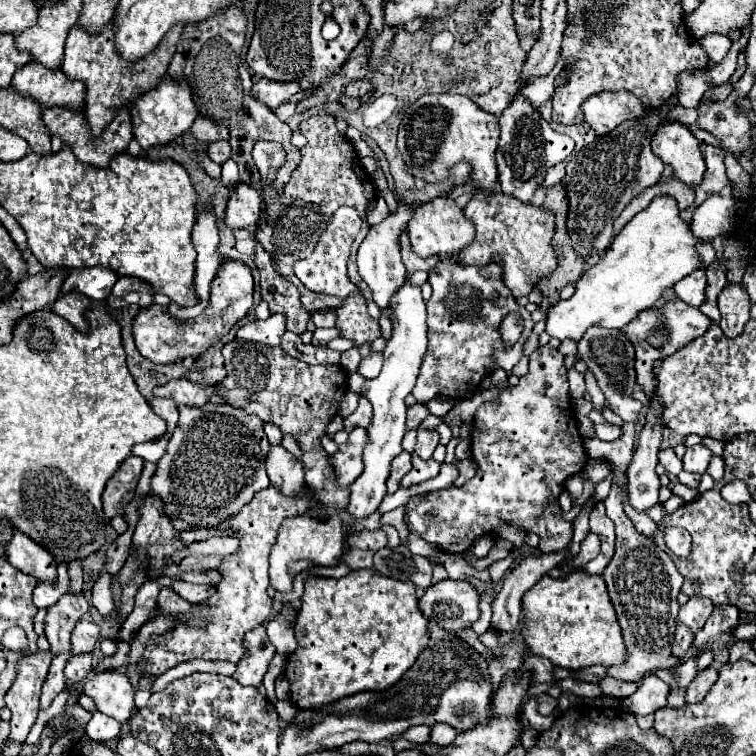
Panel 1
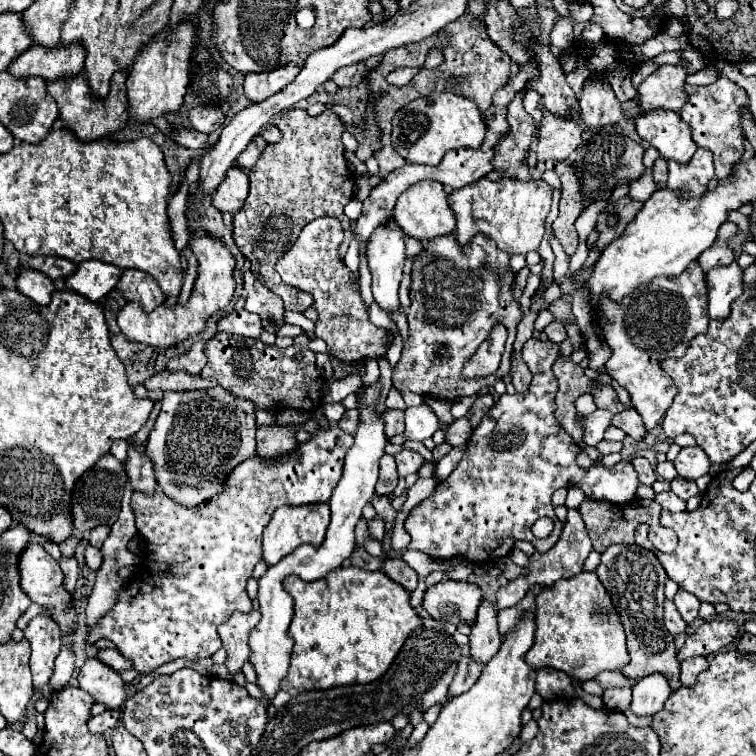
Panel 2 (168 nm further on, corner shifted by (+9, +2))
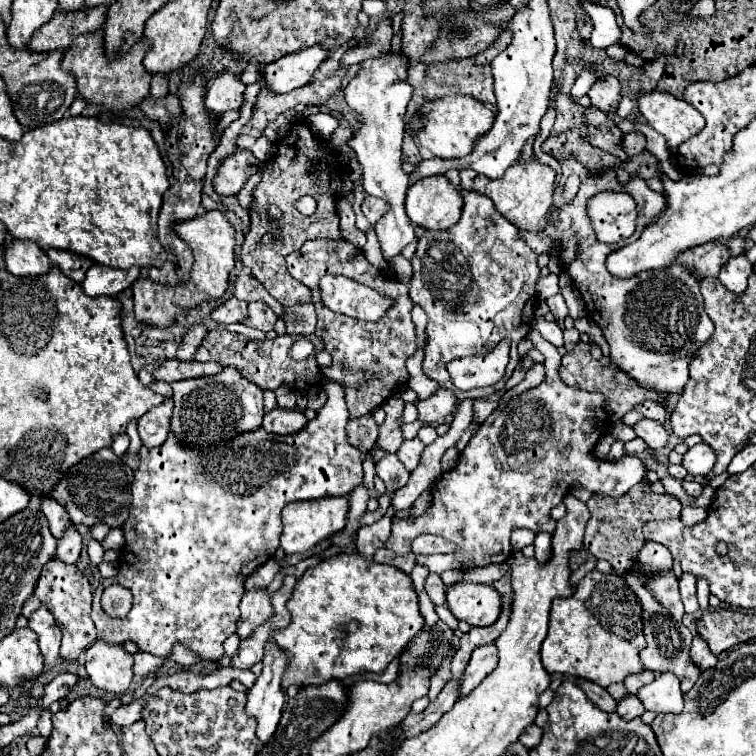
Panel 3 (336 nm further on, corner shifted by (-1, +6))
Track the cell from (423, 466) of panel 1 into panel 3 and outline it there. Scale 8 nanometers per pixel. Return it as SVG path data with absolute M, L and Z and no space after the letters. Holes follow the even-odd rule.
M414 438L414 440L404 440L404 444L402 444L400 450L396 452L396 456L398 456L398 458L402 460L402 464L412 472L412 470L418 466L424 448L426 448L426 446L424 446L418 438Z

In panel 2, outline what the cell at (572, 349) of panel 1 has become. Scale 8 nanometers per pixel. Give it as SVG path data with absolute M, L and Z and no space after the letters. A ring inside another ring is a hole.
M552 320L552 322L544 328L544 332L548 334L548 340L552 340L552 342L556 342L556 344L560 344L560 342L566 338L566 330L564 330L564 326L562 326L558 320Z

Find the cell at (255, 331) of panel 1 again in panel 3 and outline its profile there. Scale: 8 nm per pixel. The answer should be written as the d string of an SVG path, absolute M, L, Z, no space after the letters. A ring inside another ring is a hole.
M238 298L226 300L220 308L212 312L212 320L218 324L234 324L234 322L244 322L248 316L248 304L240 302Z

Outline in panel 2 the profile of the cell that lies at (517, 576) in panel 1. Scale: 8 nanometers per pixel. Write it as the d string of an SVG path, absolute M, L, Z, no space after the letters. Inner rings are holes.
M482 602L478 608L478 620L470 632L470 658L478 664L486 664L500 648L500 634L498 634L498 618L496 610L490 602Z

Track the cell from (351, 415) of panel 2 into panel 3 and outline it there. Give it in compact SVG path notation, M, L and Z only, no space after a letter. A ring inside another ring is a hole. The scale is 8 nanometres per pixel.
M364 414L360 418L348 420L346 432L348 432L350 444L354 444L360 452L368 452L376 444L378 424L374 422L374 418L370 414Z

